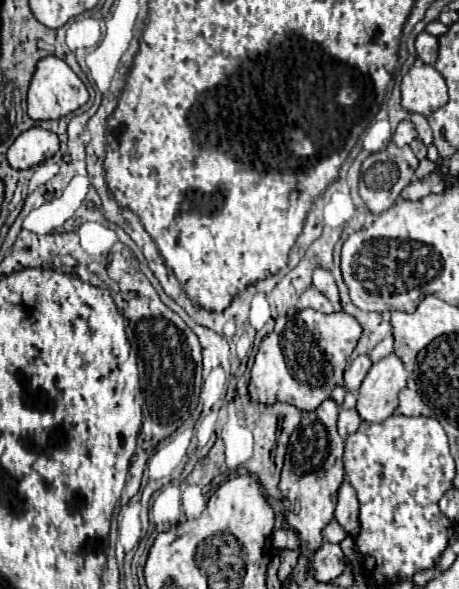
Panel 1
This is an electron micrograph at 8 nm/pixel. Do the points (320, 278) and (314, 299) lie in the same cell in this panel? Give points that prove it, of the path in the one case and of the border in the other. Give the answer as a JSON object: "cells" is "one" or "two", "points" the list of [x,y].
{"cells":"two","points":[[311,285],[314,285],[330,300],[335,311]]}

